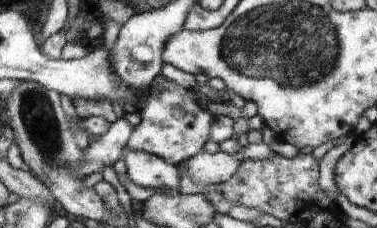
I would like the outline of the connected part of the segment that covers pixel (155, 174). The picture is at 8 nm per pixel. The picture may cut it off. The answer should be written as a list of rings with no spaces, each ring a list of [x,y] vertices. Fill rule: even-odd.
[[[132,149],[123,157],[127,177],[135,185],[151,190],[180,190],[181,179],[177,166],[165,162],[160,156]]]

